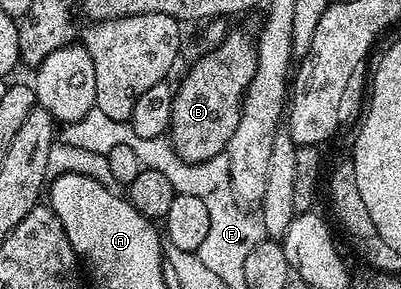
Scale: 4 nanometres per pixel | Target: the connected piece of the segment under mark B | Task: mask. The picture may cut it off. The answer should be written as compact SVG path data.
M226 31L223 42L208 51L190 66L173 93L167 139L175 154L187 163L207 162L228 149L231 134L239 126L245 91L257 69L257 41L252 31Z

